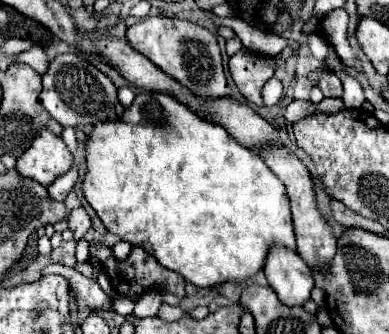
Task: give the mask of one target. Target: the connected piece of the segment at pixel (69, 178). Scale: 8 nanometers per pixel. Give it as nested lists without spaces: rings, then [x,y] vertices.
[[[74,165],[68,173],[64,173],[62,177],[54,179],[50,185],[48,185],[48,193],[56,199],[56,201],[64,201],[66,195],[72,191],[74,183],[78,181],[78,167]]]

